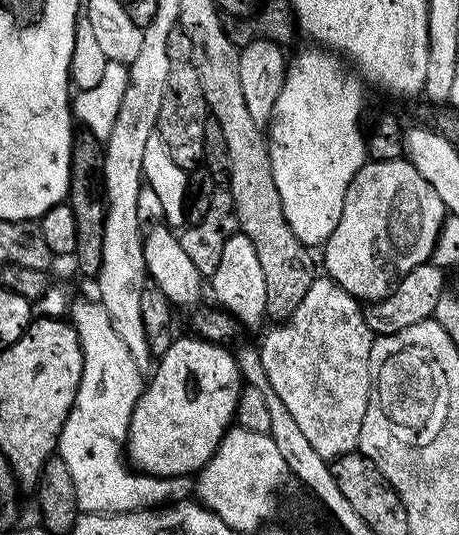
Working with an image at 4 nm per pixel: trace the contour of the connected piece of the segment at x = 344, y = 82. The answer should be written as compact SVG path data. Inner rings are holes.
M303 50L290 59L284 87L271 114L269 149L285 218L309 248L323 245L337 228L349 184L368 161L365 130L363 134L359 127L362 110L363 98L351 94L351 78L343 74L341 63L323 62L319 66L315 50Z

